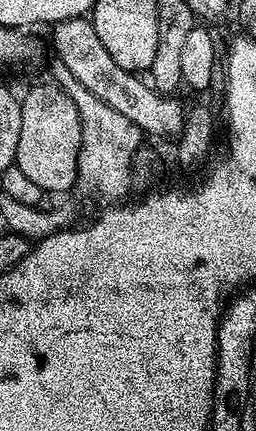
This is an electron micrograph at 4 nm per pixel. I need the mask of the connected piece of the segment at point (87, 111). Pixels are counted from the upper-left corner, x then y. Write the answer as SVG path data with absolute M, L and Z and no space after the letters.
M52 58L50 62L50 78L70 97L77 106L78 116L81 117L82 145L78 153L78 177L74 192L87 197L111 199L107 201L126 198L132 181L135 181L135 157L142 148L141 141L145 139L145 133L133 121L129 121L105 104L105 101L90 93L77 77L73 77L73 73L69 73L69 69L65 69L61 60Z

